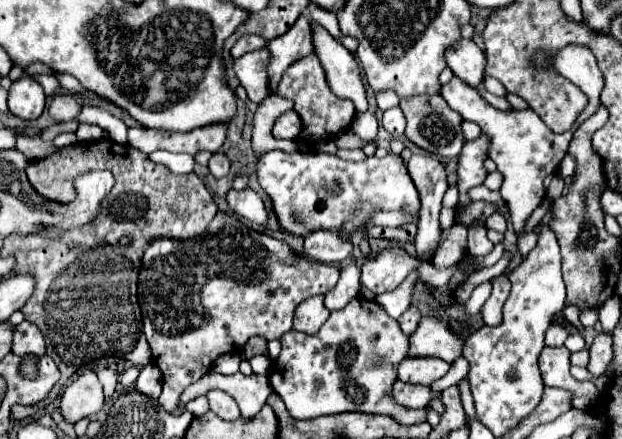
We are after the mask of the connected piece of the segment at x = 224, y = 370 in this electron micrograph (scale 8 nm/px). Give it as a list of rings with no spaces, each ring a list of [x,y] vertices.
[[[230,353],[224,356],[224,359],[226,359],[226,361],[221,362],[219,358],[215,360],[213,365],[213,370],[215,370],[215,372],[219,372],[219,374],[223,374],[223,376],[231,376],[239,372],[239,365],[241,362],[240,355]]]

